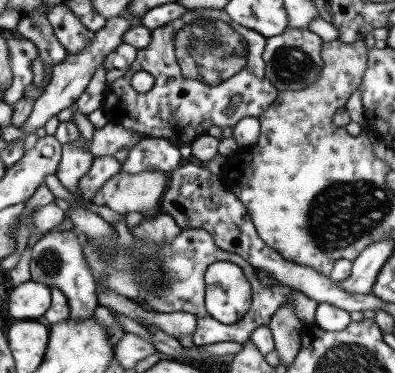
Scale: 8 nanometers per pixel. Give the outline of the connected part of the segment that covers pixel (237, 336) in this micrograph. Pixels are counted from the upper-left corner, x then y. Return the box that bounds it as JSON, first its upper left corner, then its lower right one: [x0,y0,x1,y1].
[70,229,316,347]

